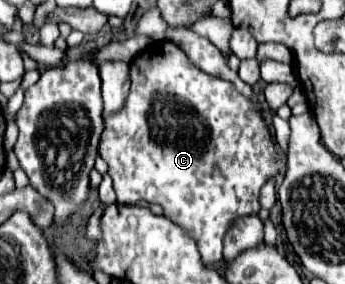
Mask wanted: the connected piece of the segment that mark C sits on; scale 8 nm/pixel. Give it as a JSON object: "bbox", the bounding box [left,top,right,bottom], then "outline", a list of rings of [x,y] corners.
{"bbox":[98,40,282,266],"outline":[[[170,40],[152,42],[146,50],[142,50],[130,62],[130,76],[132,76],[132,86],[130,86],[128,100],[126,100],[124,108],[120,112],[116,112],[116,116],[106,116],[104,118],[104,132],[102,132],[100,146],[98,146],[98,154],[102,156],[102,160],[110,168],[108,174],[114,180],[114,190],[116,190],[118,202],[120,204],[136,204],[140,200],[146,200],[150,204],[152,202],[160,204],[162,210],[164,210],[164,216],[168,220],[174,220],[176,224],[180,224],[188,232],[188,236],[192,236],[192,240],[198,240],[196,244],[200,248],[200,256],[202,256],[204,264],[206,266],[218,266],[222,262],[222,246],[224,246],[222,240],[224,240],[224,234],[226,234],[228,226],[232,224],[232,220],[240,218],[240,216],[248,216],[248,214],[258,214],[258,210],[260,210],[258,196],[260,196],[262,184],[272,176],[276,176],[276,178],[282,176],[282,156],[280,156],[280,152],[276,150],[276,146],[274,146],[274,142],[270,138],[268,126],[266,126],[266,122],[262,118],[262,112],[250,100],[240,96],[238,90],[232,86],[232,82],[220,80],[216,76],[208,76],[206,72],[200,72],[192,64],[192,60],[188,60],[188,56],[184,56],[184,52],[180,52],[180,48],[176,48],[176,44],[172,44]]]}

